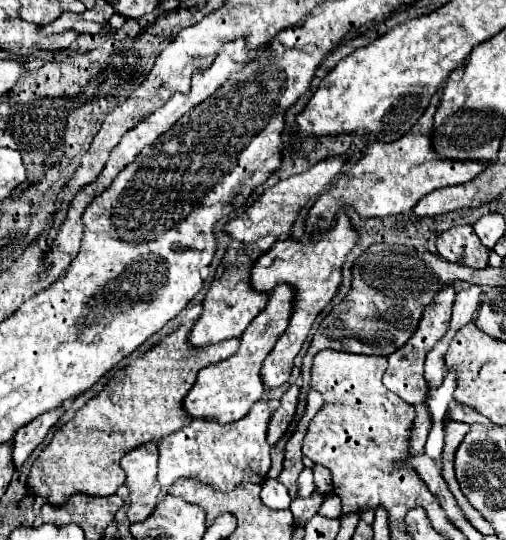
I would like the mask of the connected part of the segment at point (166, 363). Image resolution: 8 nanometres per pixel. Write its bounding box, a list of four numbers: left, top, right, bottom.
[26,322,240,506]

